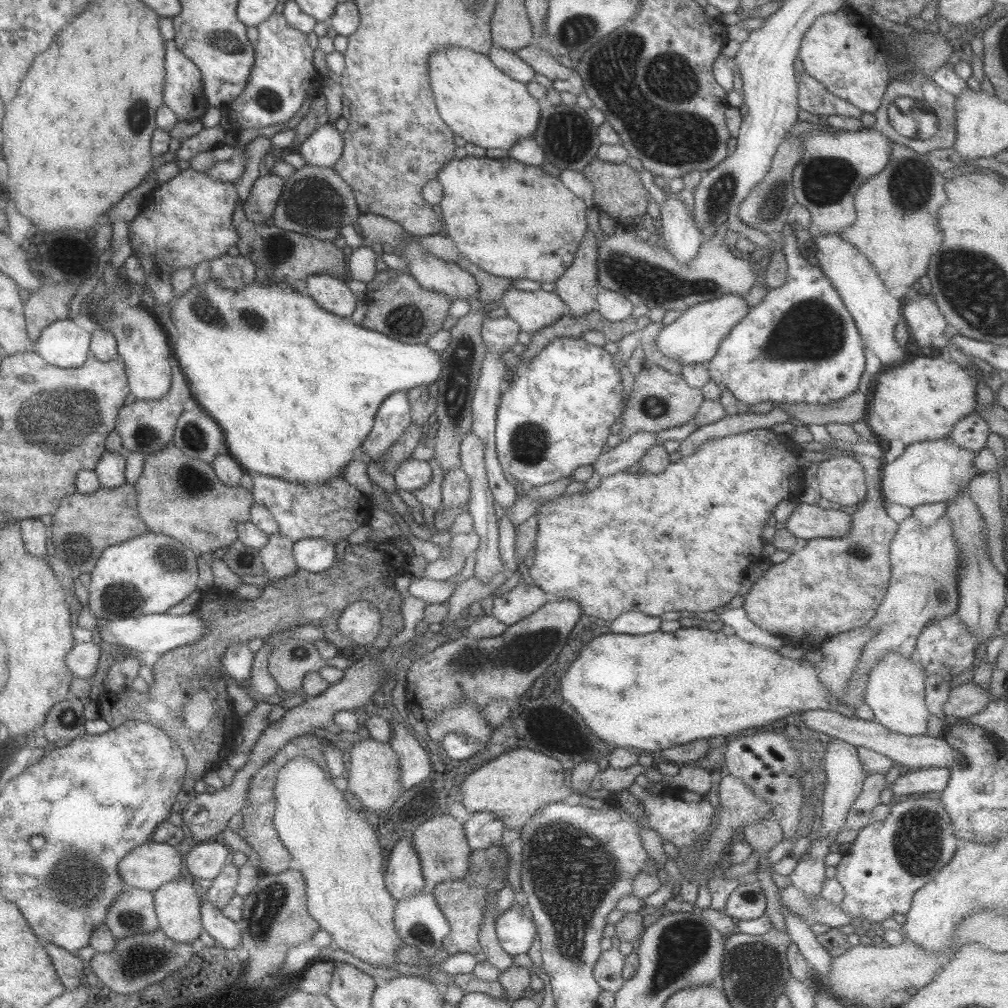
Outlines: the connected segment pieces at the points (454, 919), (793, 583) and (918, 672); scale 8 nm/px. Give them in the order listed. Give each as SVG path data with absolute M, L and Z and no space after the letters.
M501 844L490 846L490 849L473 851L466 877L460 881L442 882L432 888L432 895L438 907L450 923L450 934L443 940L443 949L450 955L463 952L475 955L482 951L478 940L478 930L482 926L484 912L486 912L486 896L506 886L504 878L507 876L508 862L508 852Z
M857 454L855 459L865 470L867 494L865 500L851 510L850 532L842 538L812 538L806 546L797 548L787 560L774 563L752 586L746 601L745 612L751 622L774 636L794 638L797 644L826 642L832 637L854 628L864 627L876 615L876 609L886 595L891 580L890 543L898 531L898 524L886 513L882 498L882 468L884 461L866 454Z
M886 652L882 660L868 672L866 678L865 704L873 710L874 719L895 733L926 735L928 716L925 688L926 672L915 656L904 658L896 652Z

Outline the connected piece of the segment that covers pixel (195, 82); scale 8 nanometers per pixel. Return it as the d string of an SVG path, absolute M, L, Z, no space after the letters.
M174 39L165 40L164 105L172 110L178 119L201 120L209 110L204 93L202 74L198 67L178 50Z

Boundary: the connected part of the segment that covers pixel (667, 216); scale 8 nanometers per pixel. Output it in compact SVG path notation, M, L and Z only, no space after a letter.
M665 189L667 200L661 208L662 228L659 233L668 252L678 262L688 264L696 258L704 238L677 193Z

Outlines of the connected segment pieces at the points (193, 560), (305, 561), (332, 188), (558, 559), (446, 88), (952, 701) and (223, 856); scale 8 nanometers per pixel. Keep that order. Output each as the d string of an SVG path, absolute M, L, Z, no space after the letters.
M148 531L116 546L106 547L90 574L88 606L98 620L164 614L197 590L198 556L171 536Z
M302 538L294 543L294 559L299 569L320 573L337 562L335 544L324 538Z
M304 165L288 178L274 212L274 225L320 240L334 241L346 224L355 225L361 216L353 190L333 167Z
M754 429L745 433L730 435L722 438L710 439L698 446L690 456L681 457L675 463L666 467L662 474L650 474L639 472L637 474L622 471L609 477L601 478L600 486L588 492L564 494L554 500L550 500L538 509L537 537L534 543L536 555L534 563L530 567L531 578L534 583L546 593L551 593L559 600L574 600L580 602L583 615L600 616L602 620L614 621L622 614L640 610L648 617L662 616L666 612L682 612L683 614L700 614L711 616L710 610L724 608L739 594L742 580L746 577L746 571L753 557L762 555L765 540L762 530L766 526L766 520L772 516L776 506L782 500L794 498L804 490L805 469L798 465L801 451L791 434L777 435L771 429Z
M446 46L430 56L430 84L434 90L437 110L455 135L485 150L510 151L514 144L526 138L535 139L543 106L528 93L527 85L510 78L486 56L467 48Z
M974 680L951 688L949 698L943 705L944 714L954 718L956 721L966 720L968 717L982 711L993 699L978 686Z
M221 839L210 842L210 844L207 842L201 843L191 848L191 851L187 854L186 868L188 868L188 872L192 874L196 880L203 878L213 881L220 874L222 867L230 861L231 855L231 847L222 842Z

